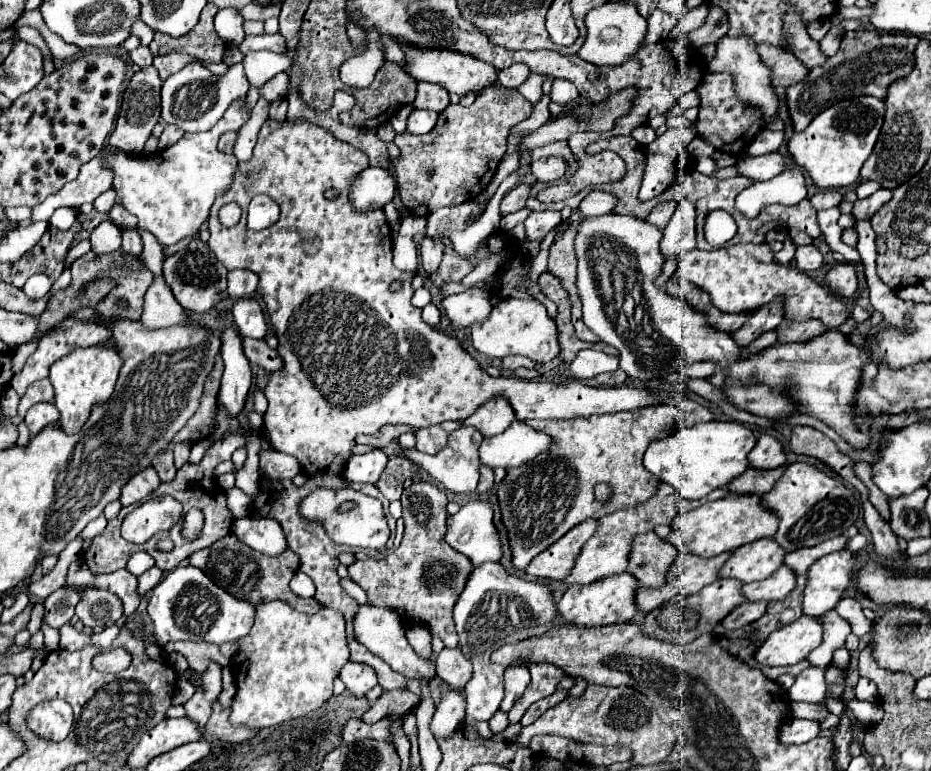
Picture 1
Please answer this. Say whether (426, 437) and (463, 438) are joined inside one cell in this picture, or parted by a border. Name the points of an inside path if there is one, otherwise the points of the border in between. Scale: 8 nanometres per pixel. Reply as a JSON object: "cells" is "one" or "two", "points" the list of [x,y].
{"cells":"two","points":[[417,450],[430,455],[438,454],[445,448],[448,437],[462,425]]}

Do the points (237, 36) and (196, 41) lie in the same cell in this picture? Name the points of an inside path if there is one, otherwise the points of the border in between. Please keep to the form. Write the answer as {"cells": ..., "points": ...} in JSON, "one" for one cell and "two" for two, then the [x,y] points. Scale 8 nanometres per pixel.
{"cells":"two","points":[[220,9],[217,12],[217,15],[214,19],[215,32],[218,33],[218,35],[228,45]]}

